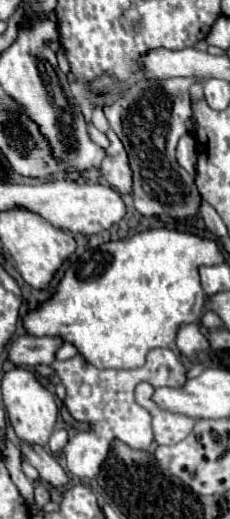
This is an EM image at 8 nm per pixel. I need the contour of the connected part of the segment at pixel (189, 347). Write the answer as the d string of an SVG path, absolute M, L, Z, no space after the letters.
M187 324L177 332L177 348L181 354L190 359L196 359L198 352L210 348L209 342L197 324Z

